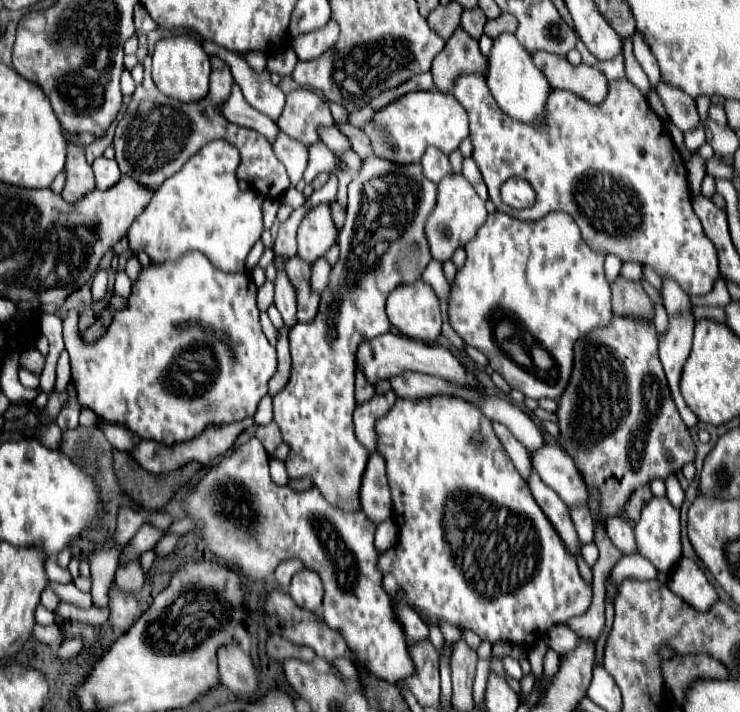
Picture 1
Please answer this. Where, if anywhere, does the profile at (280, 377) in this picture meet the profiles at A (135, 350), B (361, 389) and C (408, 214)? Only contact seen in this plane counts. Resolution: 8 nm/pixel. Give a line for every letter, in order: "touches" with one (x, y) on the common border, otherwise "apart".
A: touches (276, 368)
B: apart
C: touches (290, 362)

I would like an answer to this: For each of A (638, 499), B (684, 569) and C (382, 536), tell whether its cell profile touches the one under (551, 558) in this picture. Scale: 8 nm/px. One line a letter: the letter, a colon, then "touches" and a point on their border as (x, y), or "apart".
A: apart
B: apart
C: touches (398, 529)

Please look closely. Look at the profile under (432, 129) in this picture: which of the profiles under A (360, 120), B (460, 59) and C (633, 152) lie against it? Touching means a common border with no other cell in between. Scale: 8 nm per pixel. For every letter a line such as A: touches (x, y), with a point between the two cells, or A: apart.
A: touches (370, 121)
B: touches (442, 91)
C: touches (464, 110)

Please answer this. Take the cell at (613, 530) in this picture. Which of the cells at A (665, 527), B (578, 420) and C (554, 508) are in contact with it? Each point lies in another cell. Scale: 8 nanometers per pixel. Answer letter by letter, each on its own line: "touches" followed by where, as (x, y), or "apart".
A: touches (634, 540)
B: touches (612, 515)
C: apart

